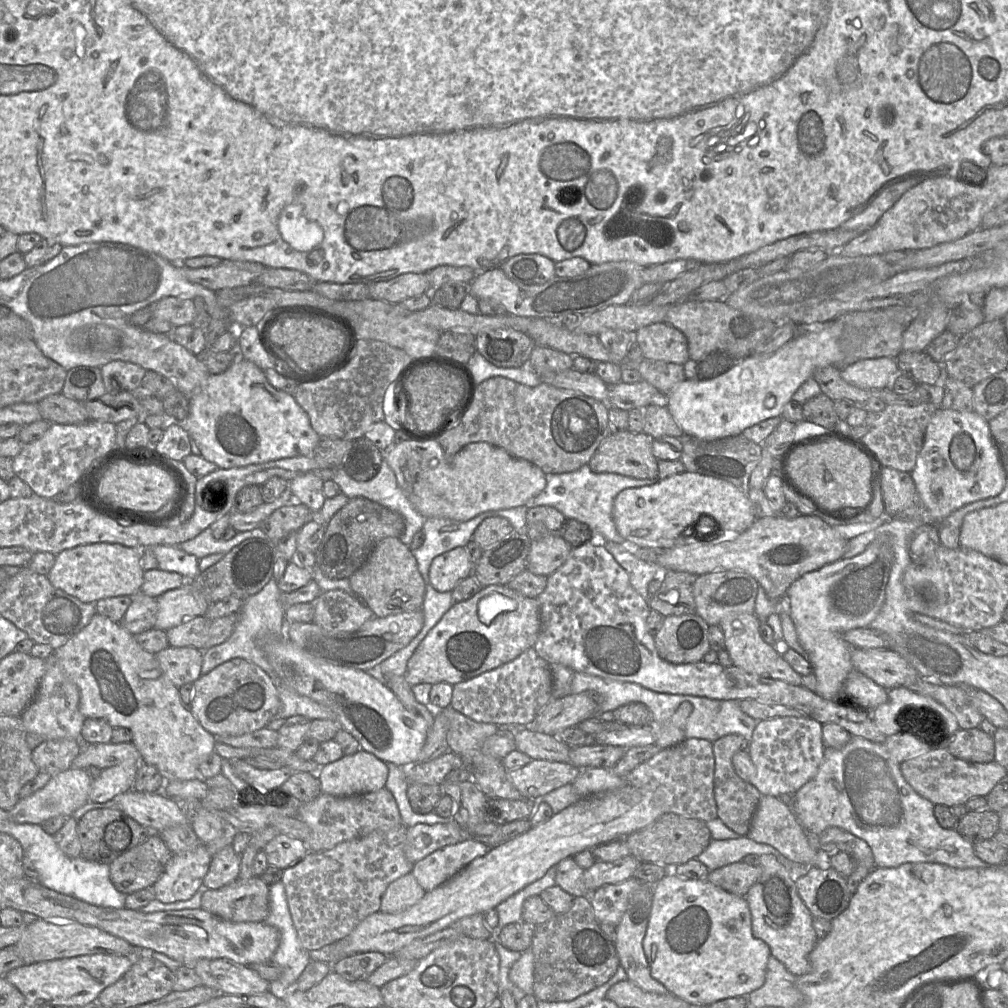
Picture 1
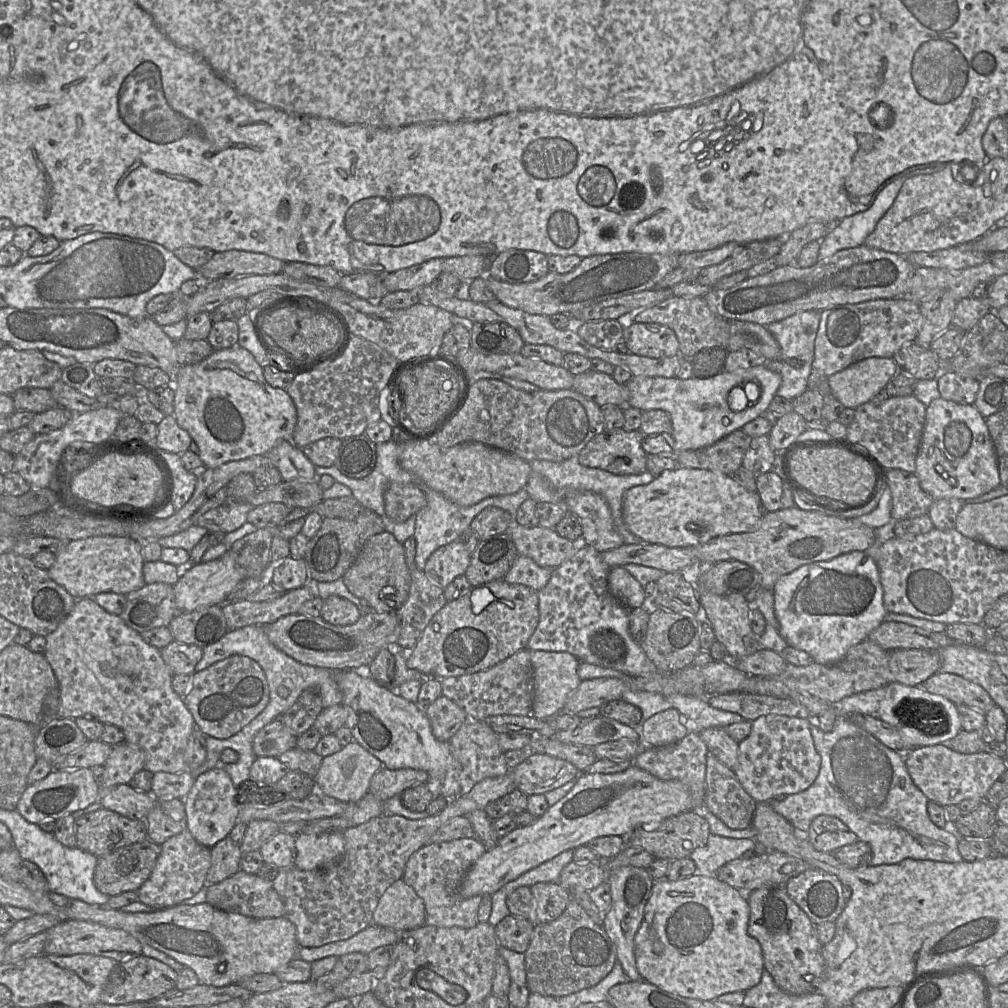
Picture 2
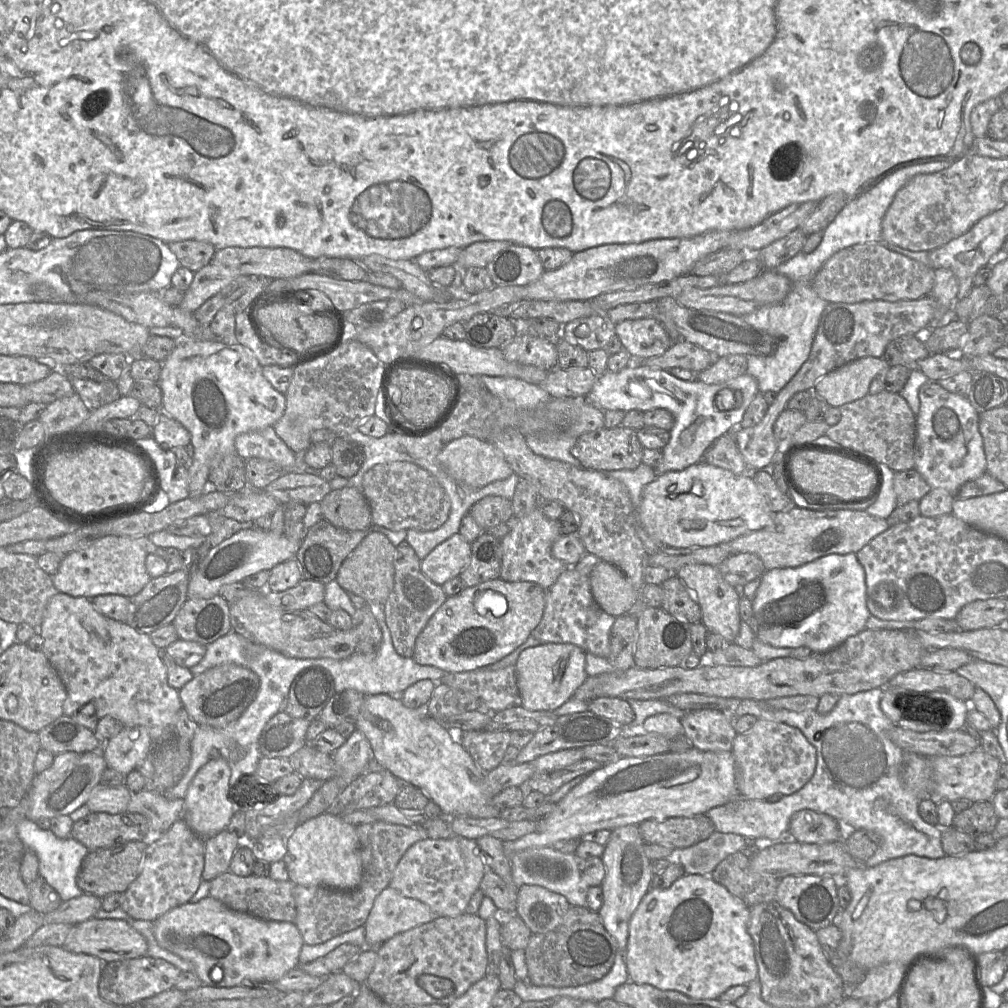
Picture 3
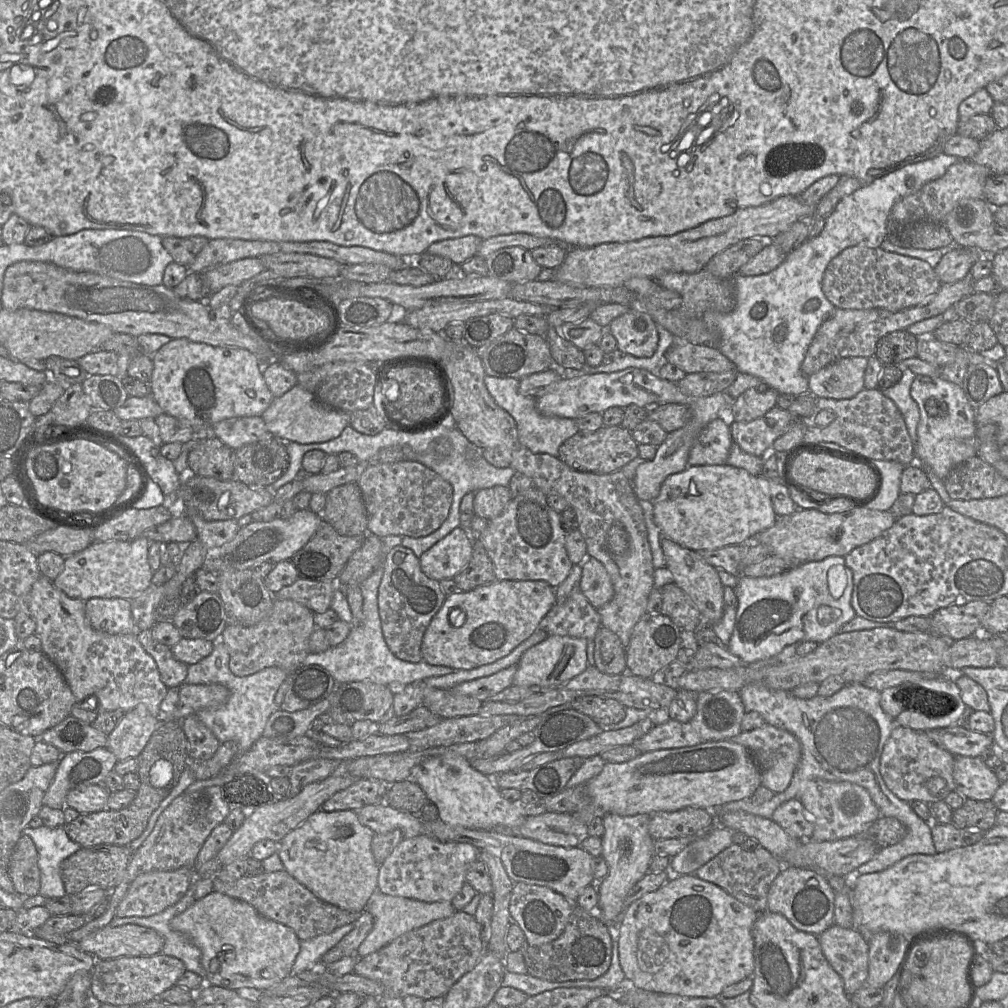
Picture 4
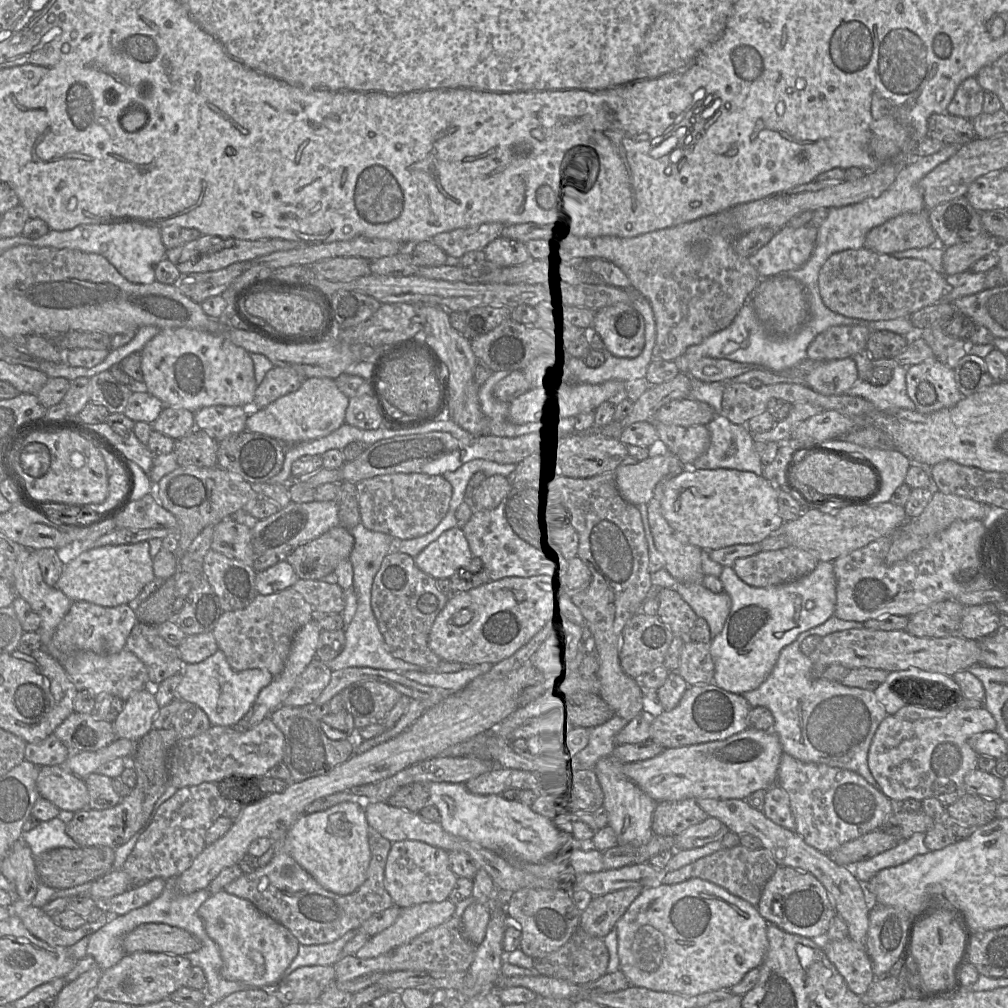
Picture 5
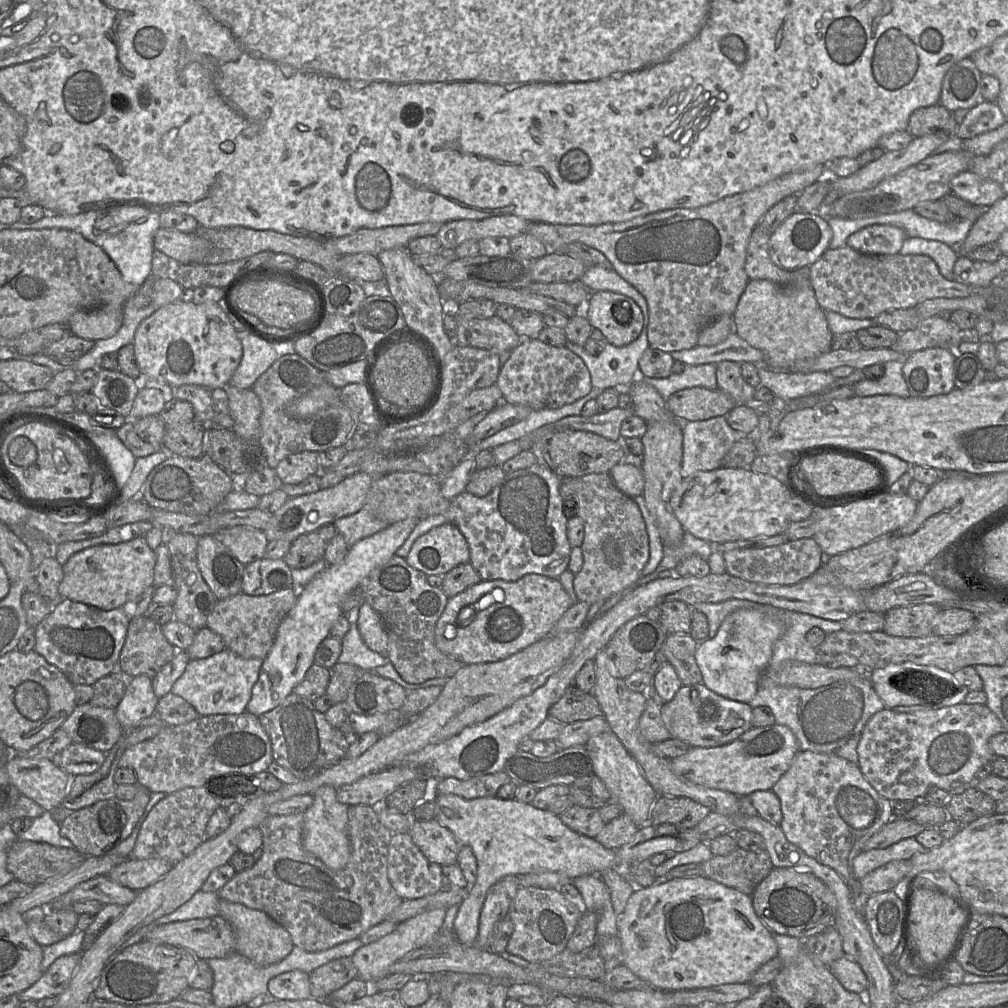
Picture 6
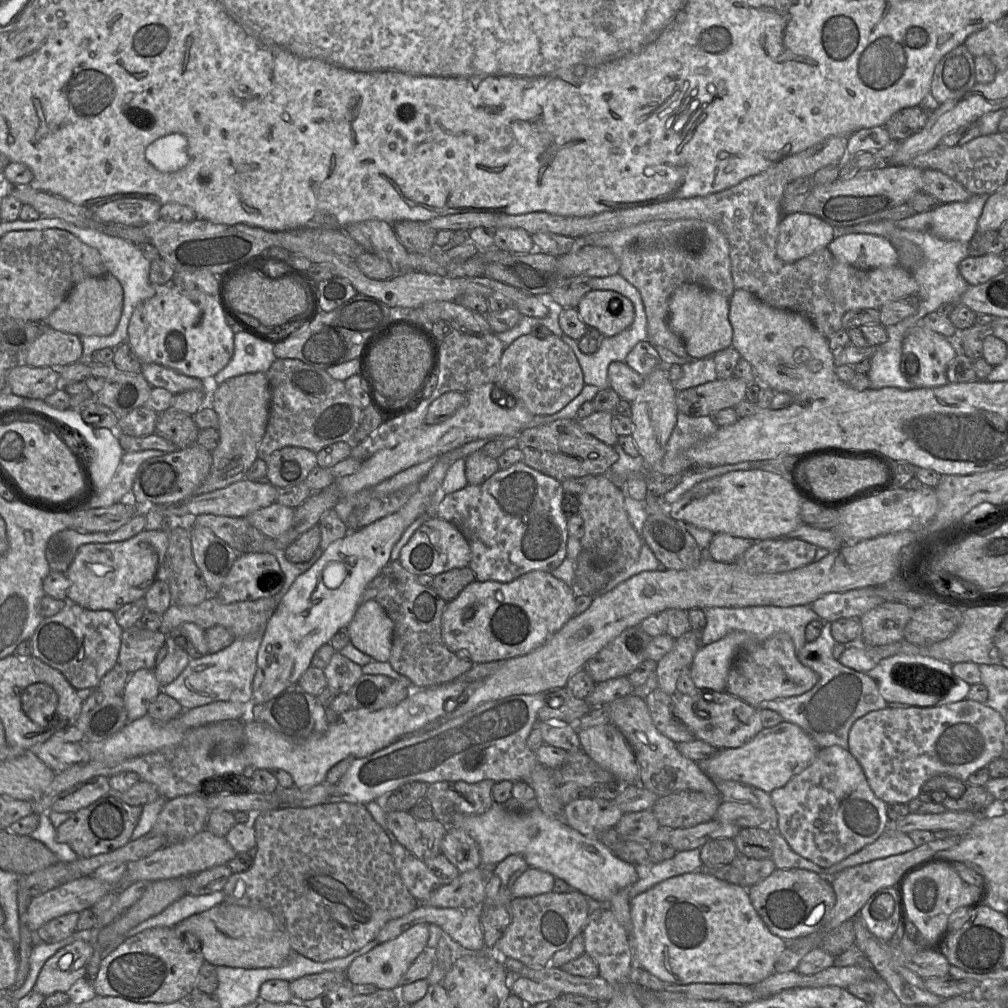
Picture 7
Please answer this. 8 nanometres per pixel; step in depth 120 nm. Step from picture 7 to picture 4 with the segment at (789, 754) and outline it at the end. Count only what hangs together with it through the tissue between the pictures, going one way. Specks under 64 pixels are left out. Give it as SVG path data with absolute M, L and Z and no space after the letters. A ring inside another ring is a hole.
M731 739L682 748L661 749L642 753L623 763L607 762L602 771L587 783L590 803L572 815L588 825L594 818L603 818L608 814L651 815L656 812L673 812L687 807L712 811L726 803L748 799L760 785L761 773L751 754L744 746Z

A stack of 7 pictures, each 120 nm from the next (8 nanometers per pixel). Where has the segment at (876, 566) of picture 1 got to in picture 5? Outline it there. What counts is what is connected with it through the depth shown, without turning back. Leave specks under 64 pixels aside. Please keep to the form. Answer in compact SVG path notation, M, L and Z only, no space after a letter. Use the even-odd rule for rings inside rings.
M819 562L811 573L796 581L765 588L747 585L728 566L723 567L718 578L732 600L732 607L722 631L711 640L708 648L714 662L712 683L727 692L743 695L757 689L770 675L785 646L795 641L800 633L823 624L834 615L836 579L833 562Z

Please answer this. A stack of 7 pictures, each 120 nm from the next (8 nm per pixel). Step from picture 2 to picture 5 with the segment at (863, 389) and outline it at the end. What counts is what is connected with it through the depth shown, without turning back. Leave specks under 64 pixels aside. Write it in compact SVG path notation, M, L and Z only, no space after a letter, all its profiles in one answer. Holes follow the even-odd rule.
M853 357L821 362L805 377L805 384L823 395L845 394L858 381Z

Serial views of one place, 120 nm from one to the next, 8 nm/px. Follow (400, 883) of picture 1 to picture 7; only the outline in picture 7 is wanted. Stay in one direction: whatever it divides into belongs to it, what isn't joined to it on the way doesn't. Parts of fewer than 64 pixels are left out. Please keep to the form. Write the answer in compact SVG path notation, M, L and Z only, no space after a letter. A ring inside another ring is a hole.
M417 924L393 940L379 944L369 952L355 958L346 972L347 980L354 984L374 984L378 989L399 989L401 978L413 961L427 946L429 925Z

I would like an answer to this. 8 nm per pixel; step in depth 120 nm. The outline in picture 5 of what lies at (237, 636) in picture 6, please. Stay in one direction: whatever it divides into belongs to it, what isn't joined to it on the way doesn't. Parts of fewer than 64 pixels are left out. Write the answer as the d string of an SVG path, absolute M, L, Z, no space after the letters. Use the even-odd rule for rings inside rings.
M289 587L269 595L258 594L245 608L223 612L212 633L232 669L266 669L276 677L284 670L296 633L313 618L312 605Z

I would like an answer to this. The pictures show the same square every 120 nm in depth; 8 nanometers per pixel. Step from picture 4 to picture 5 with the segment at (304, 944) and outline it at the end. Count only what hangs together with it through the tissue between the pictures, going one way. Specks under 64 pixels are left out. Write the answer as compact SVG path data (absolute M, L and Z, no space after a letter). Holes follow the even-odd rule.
M350 930L337 940L326 944L300 944L297 956L283 973L283 978L300 967L334 965L341 959L343 947L354 937L355 932Z

